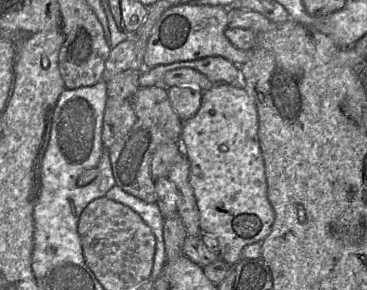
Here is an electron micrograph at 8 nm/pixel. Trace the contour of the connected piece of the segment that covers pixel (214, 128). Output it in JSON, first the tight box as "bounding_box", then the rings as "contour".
{"bounding_box":[180,81,274,267],"contour":[[[241,81],[216,83],[204,90],[199,110],[192,118],[184,121],[180,137],[184,154],[190,163],[189,181],[199,211],[200,229],[218,240],[218,254],[231,267],[242,258],[241,251],[246,245],[262,242],[269,234],[274,221],[274,210],[267,197],[258,125],[254,99],[247,93]]]}

